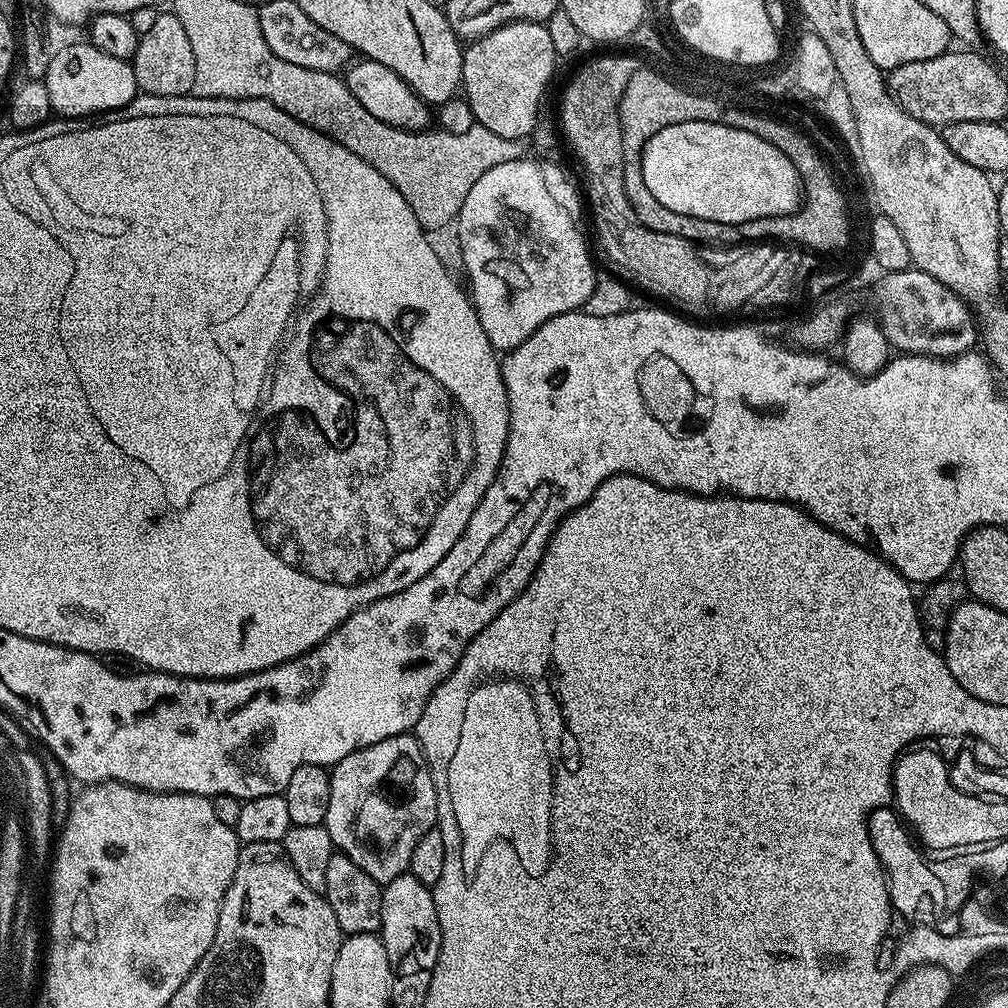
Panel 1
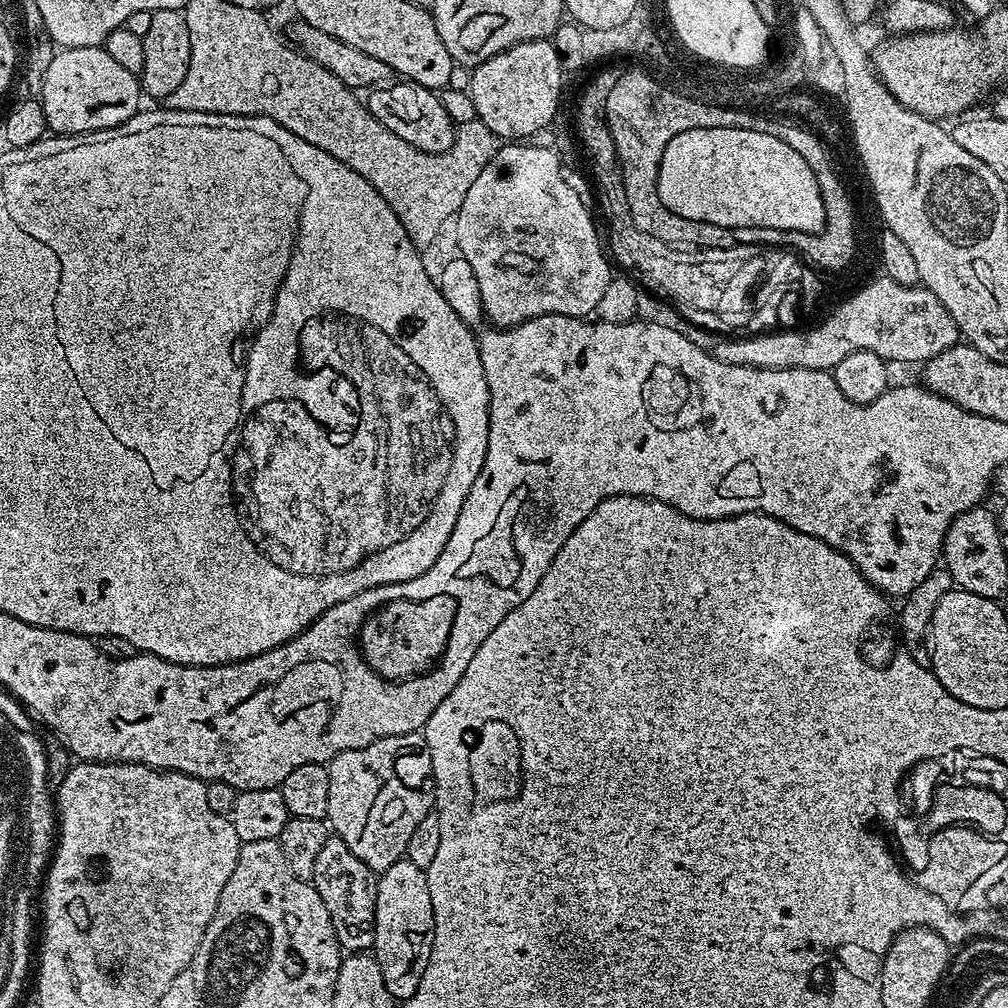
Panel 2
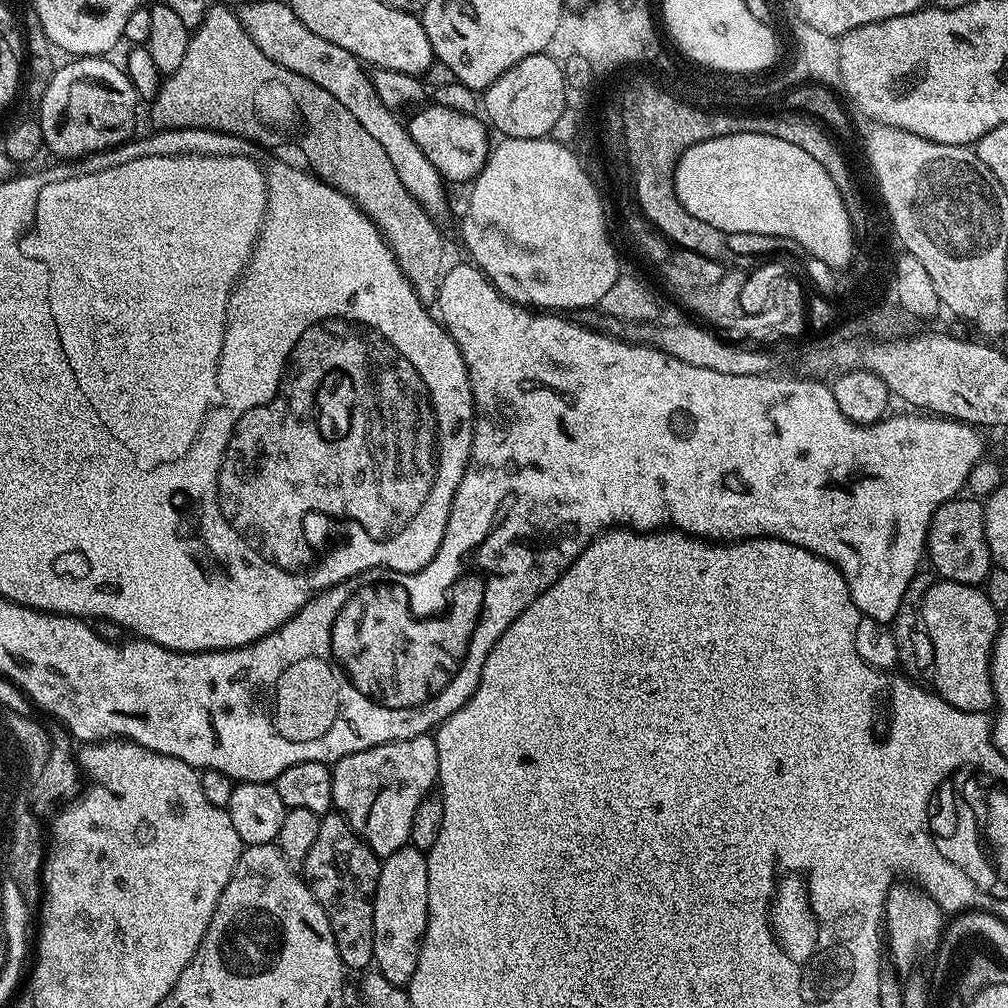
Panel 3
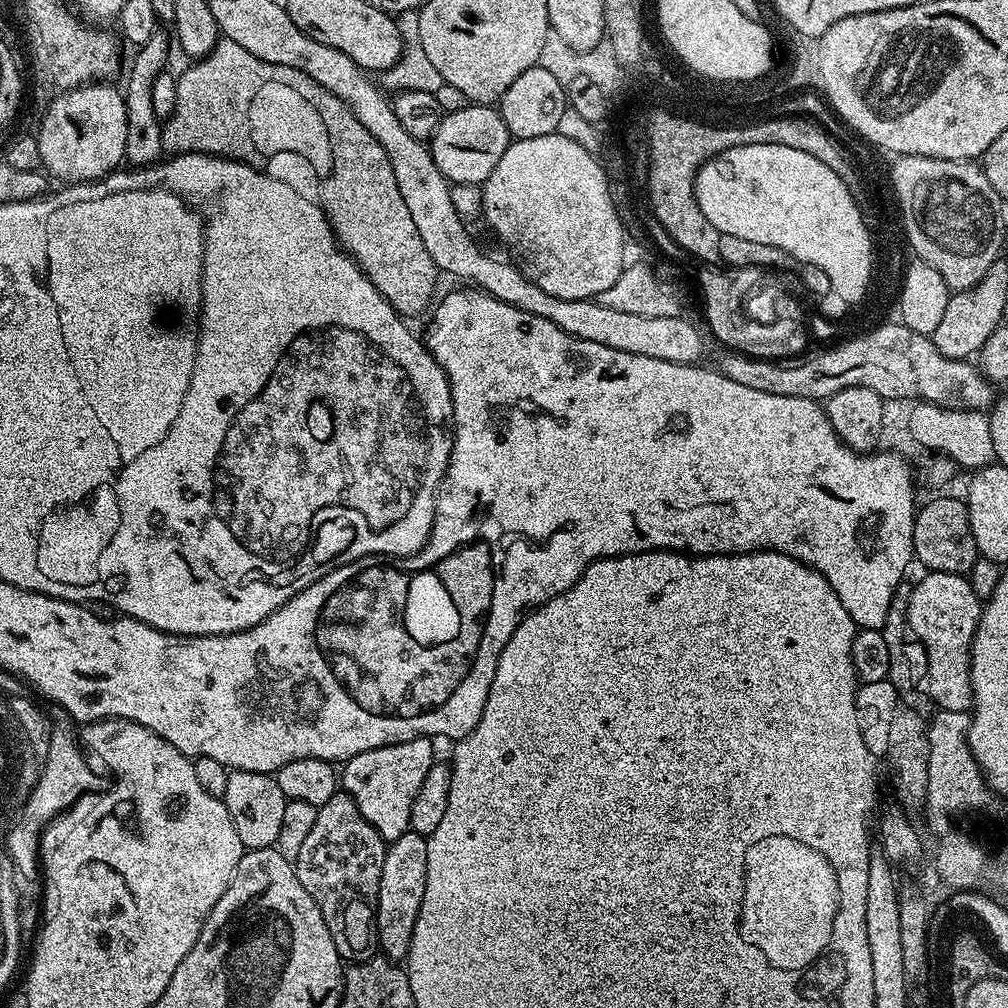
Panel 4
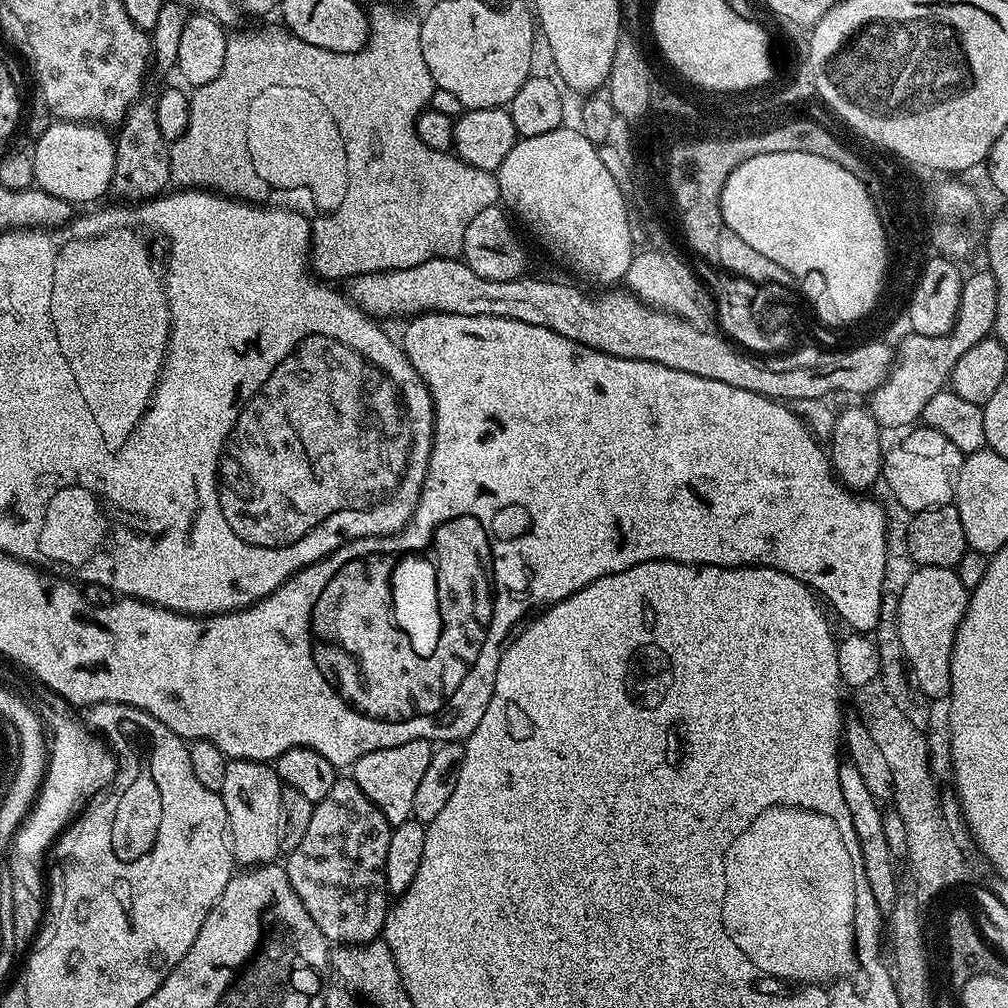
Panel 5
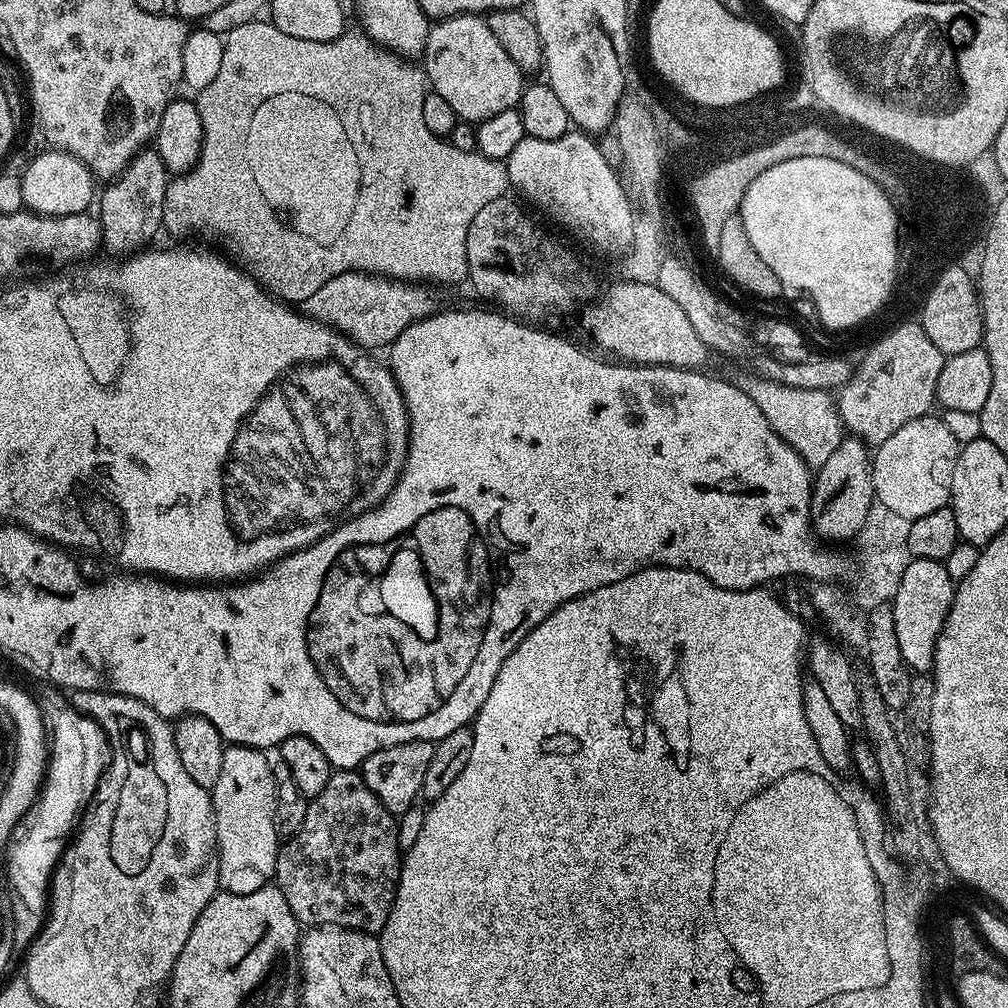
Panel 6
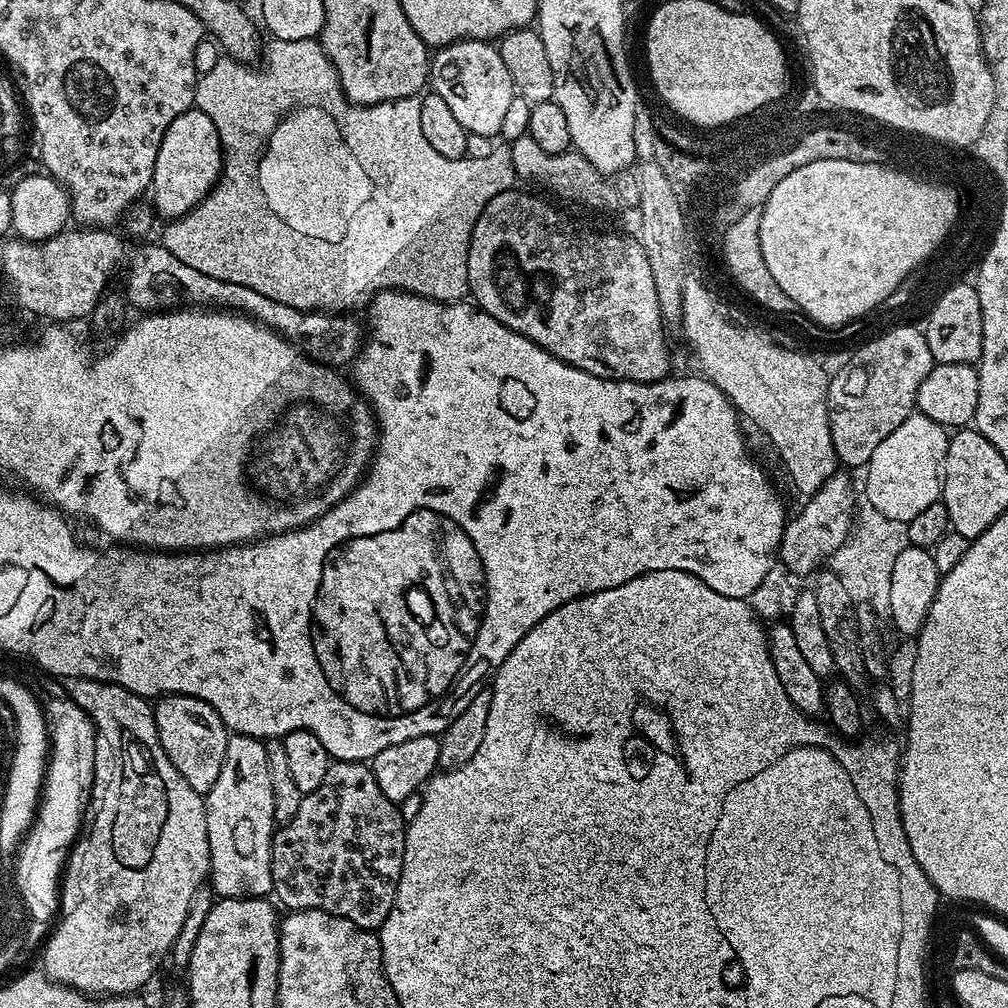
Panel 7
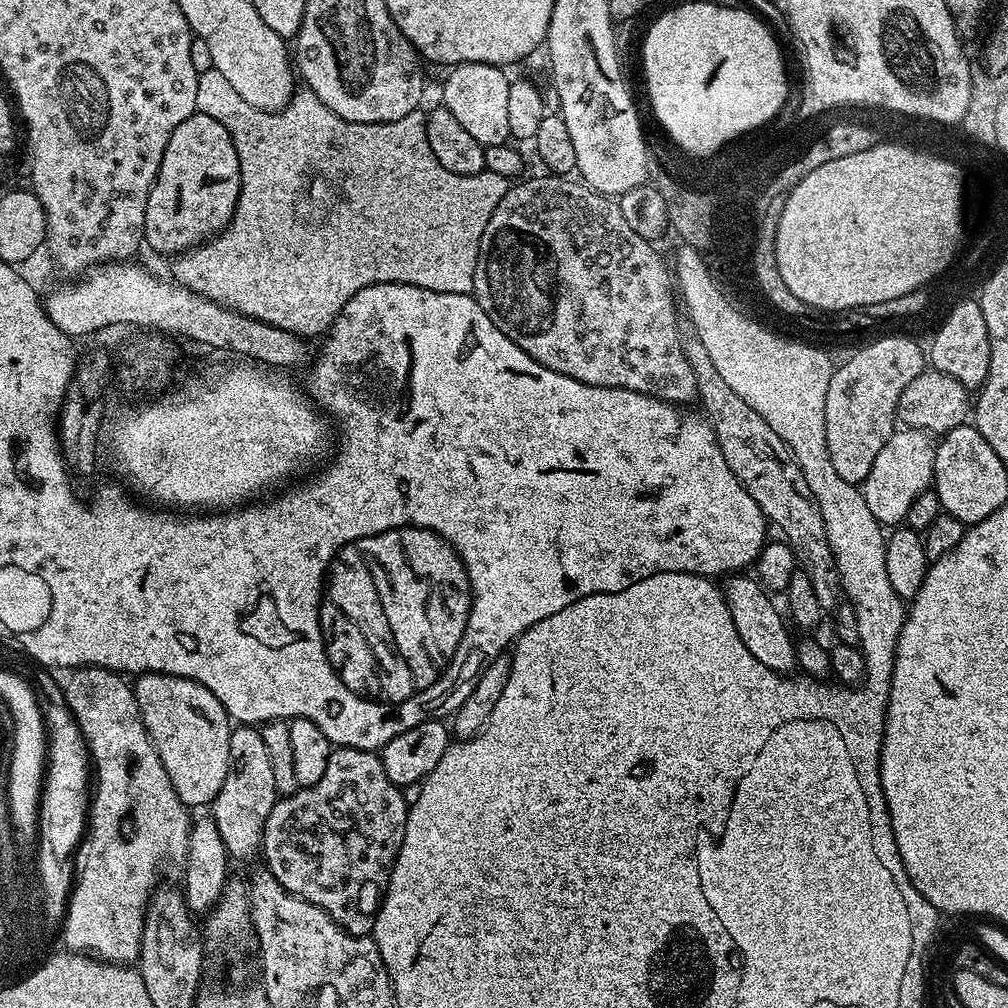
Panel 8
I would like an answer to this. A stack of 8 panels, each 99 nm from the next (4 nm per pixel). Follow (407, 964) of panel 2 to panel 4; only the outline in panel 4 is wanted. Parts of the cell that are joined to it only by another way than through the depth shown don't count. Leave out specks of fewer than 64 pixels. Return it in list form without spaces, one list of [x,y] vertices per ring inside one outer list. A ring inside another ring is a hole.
[[[409,830],[402,834],[402,838],[391,841],[384,853],[376,907],[376,938],[379,951],[390,960],[404,962],[408,958],[414,922],[418,922],[418,910],[426,890],[427,849],[427,836]]]

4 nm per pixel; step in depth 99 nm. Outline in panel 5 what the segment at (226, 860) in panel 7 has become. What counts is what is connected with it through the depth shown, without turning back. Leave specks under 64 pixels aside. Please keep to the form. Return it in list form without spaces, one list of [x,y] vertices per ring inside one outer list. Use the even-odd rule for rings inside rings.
[[[229,759],[226,766],[226,778],[222,781],[222,790],[219,794],[226,806],[232,858],[237,865],[270,864],[281,855],[281,787],[280,776],[271,763],[263,760]]]

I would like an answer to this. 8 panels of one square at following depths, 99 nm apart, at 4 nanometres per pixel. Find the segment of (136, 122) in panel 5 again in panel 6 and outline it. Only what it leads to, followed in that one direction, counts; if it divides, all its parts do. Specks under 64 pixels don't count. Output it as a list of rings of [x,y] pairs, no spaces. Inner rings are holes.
[[[145,146],[127,168],[105,187],[108,189],[99,193],[100,240],[109,257],[127,258],[151,245],[156,235],[161,235],[164,226],[162,202],[166,198],[169,179],[168,168],[156,153],[155,147]]]

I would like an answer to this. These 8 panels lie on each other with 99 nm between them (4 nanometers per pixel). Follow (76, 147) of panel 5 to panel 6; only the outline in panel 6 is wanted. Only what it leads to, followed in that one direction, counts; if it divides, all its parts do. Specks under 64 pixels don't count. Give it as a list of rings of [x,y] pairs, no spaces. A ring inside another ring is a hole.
[[[45,150],[40,155],[29,159],[24,165],[26,166],[20,176],[20,185],[24,208],[27,211],[39,212],[41,216],[65,216],[88,212],[91,204],[93,207],[94,197],[98,192],[97,181],[92,171],[69,152]]]

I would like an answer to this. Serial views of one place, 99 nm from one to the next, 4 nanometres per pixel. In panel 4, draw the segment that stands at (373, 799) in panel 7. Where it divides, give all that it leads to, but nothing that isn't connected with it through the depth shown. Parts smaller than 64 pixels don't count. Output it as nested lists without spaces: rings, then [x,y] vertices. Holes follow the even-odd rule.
[[[337,790],[330,798],[330,802],[326,802],[321,808],[316,810],[314,827],[310,830],[310,835],[302,842],[302,850],[298,850],[298,858],[294,862],[294,867],[298,874],[298,882],[302,882],[302,886],[306,886],[306,894],[310,894],[314,898],[318,910],[322,910],[322,918],[326,922],[326,930],[330,930],[330,938],[334,938],[334,946],[338,950],[341,961],[359,962],[368,959],[369,956],[377,951],[376,907],[378,906],[378,890],[380,889],[380,879],[382,878],[382,862],[384,861],[385,851],[385,840],[380,837],[378,830],[374,830],[374,826],[370,826],[370,822],[366,822],[366,818],[362,818],[362,810],[358,810],[354,798],[350,798],[347,792],[343,790]]]

